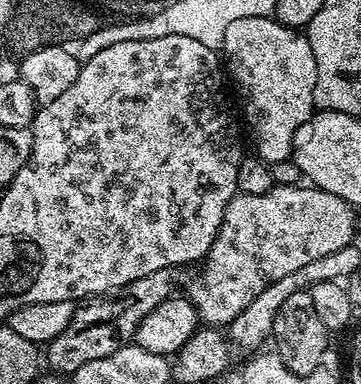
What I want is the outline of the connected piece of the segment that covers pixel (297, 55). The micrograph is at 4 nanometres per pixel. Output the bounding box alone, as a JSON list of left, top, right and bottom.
[222,17,316,163]

